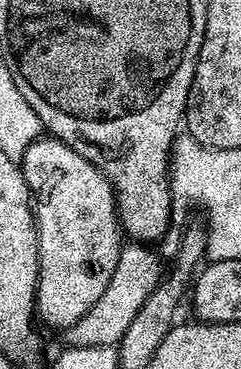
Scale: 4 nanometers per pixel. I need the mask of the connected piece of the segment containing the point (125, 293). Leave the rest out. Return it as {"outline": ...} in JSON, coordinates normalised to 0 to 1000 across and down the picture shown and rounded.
{"outline":[[[539,656],[510,669],[481,732],[465,743],[465,764],[402,813],[398,829],[365,840],[349,862],[332,862],[290,889],[270,892],[266,911],[274,911],[278,935],[315,940],[473,938],[502,924],[535,878],[598,829],[647,759],[639,726],[622,718],[639,694],[606,672],[618,669],[573,656]]]}

